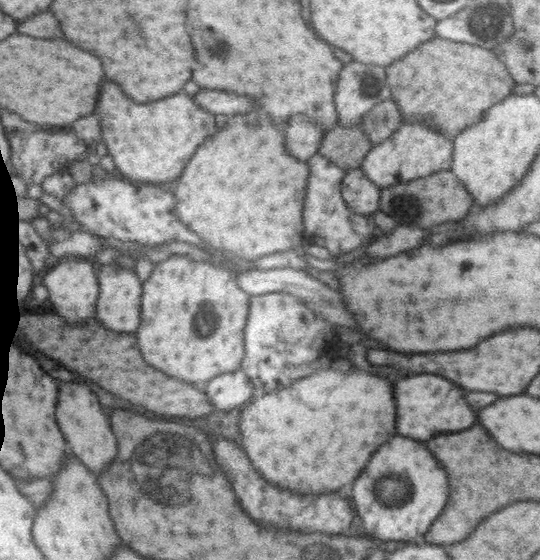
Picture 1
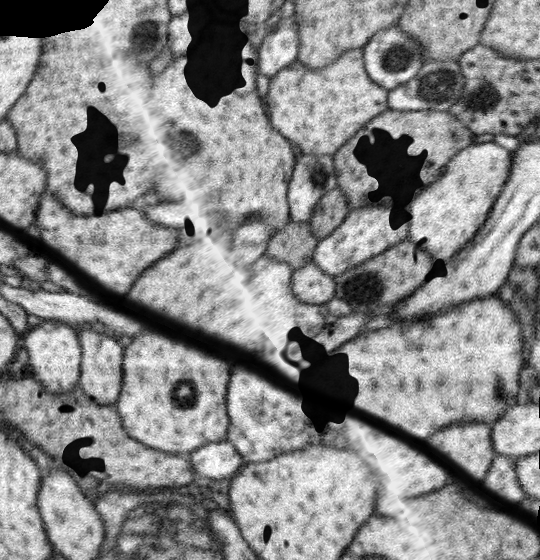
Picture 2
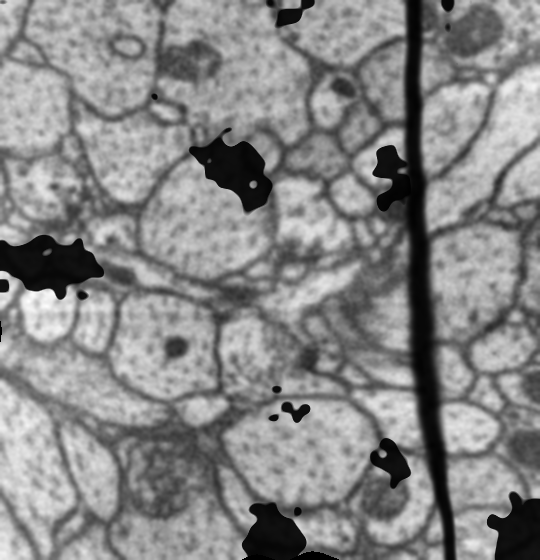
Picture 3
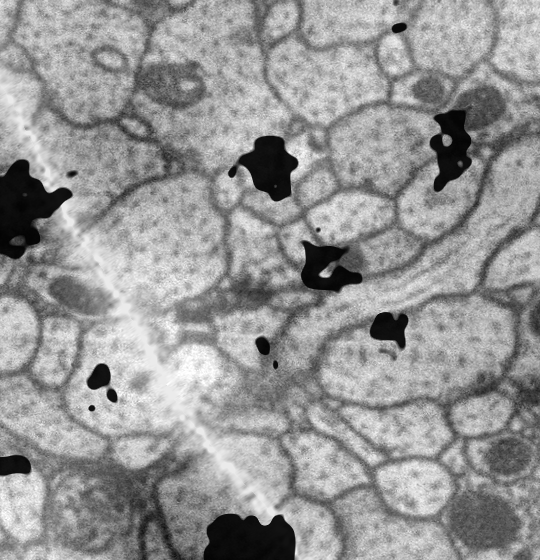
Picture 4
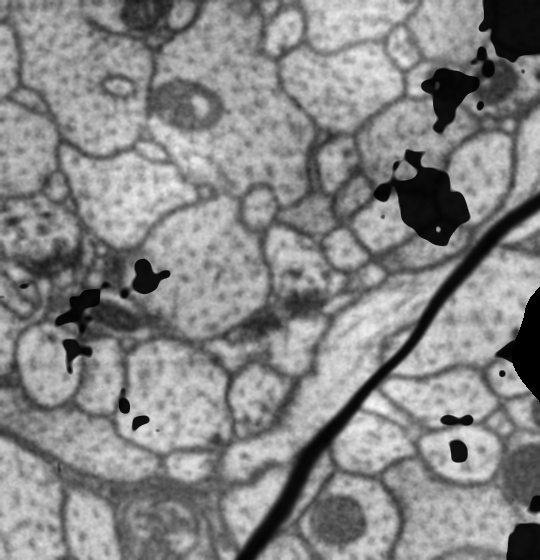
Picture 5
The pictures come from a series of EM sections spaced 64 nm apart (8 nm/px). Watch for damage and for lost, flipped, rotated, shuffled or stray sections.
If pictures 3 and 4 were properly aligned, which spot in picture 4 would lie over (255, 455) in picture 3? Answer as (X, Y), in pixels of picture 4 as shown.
(188, 503)

